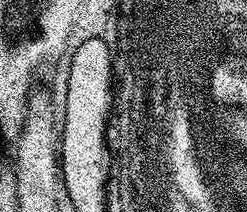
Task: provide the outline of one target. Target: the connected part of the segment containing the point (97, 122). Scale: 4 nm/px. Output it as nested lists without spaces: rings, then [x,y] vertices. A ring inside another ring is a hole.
[[[104,37],[83,41],[70,61],[64,115],[62,111],[62,173],[100,175],[100,143],[108,143],[106,132],[112,106],[113,62],[113,48]]]

